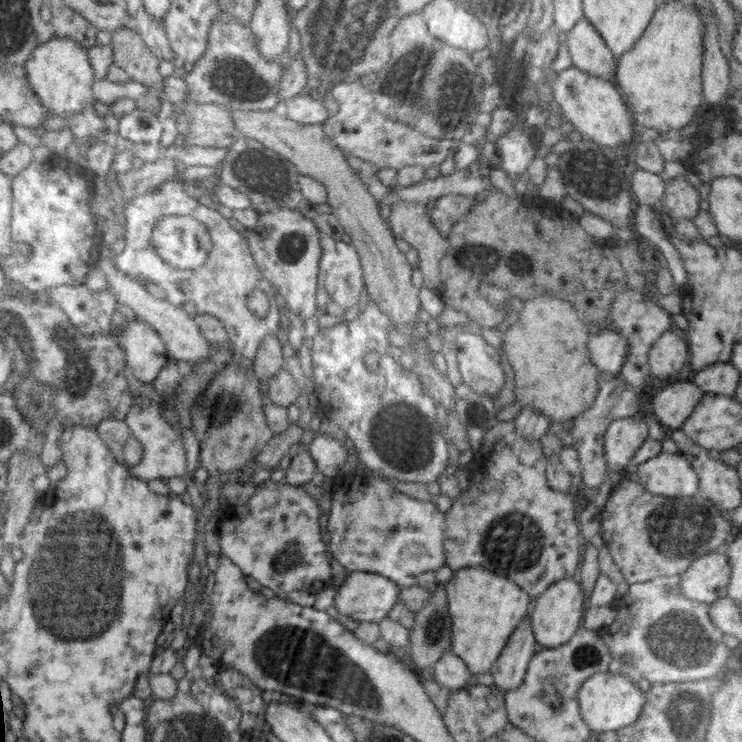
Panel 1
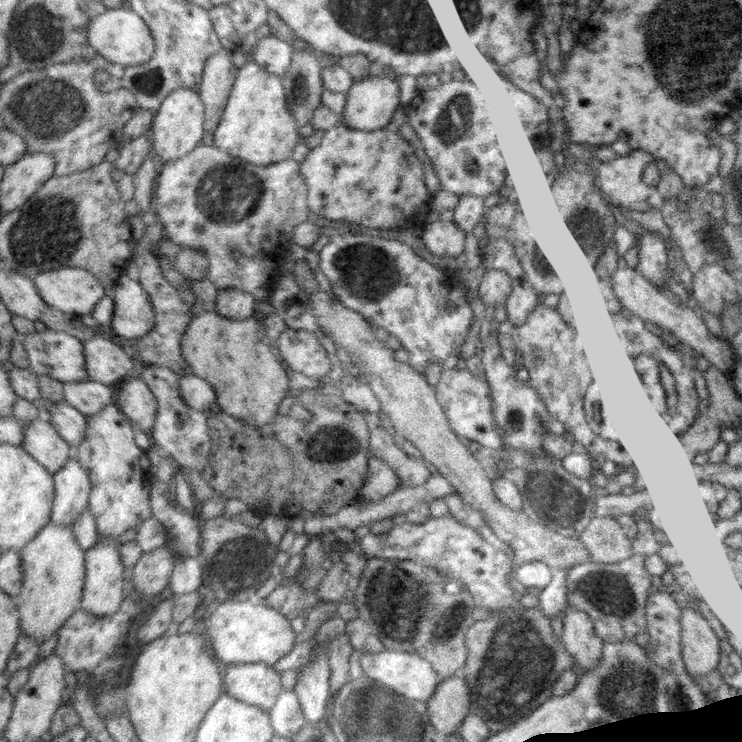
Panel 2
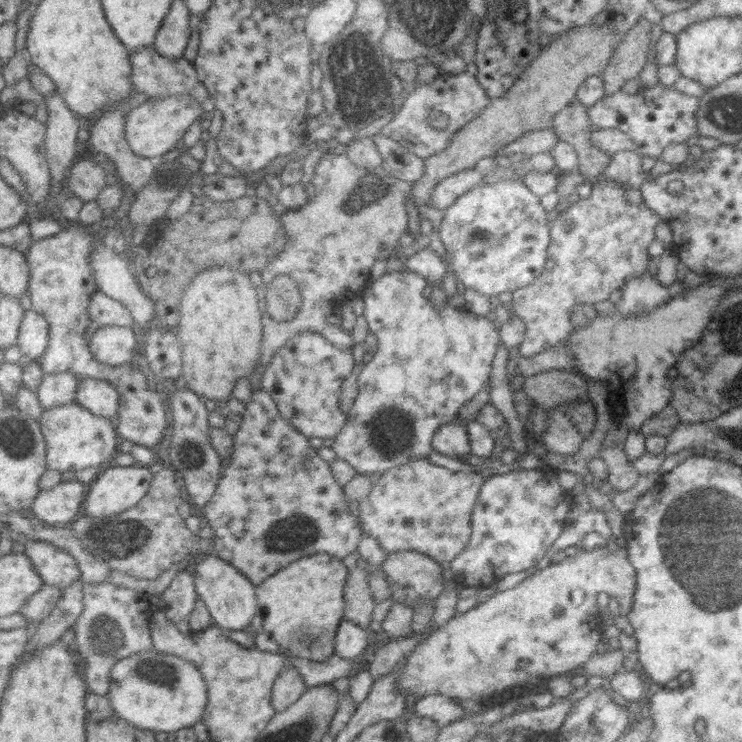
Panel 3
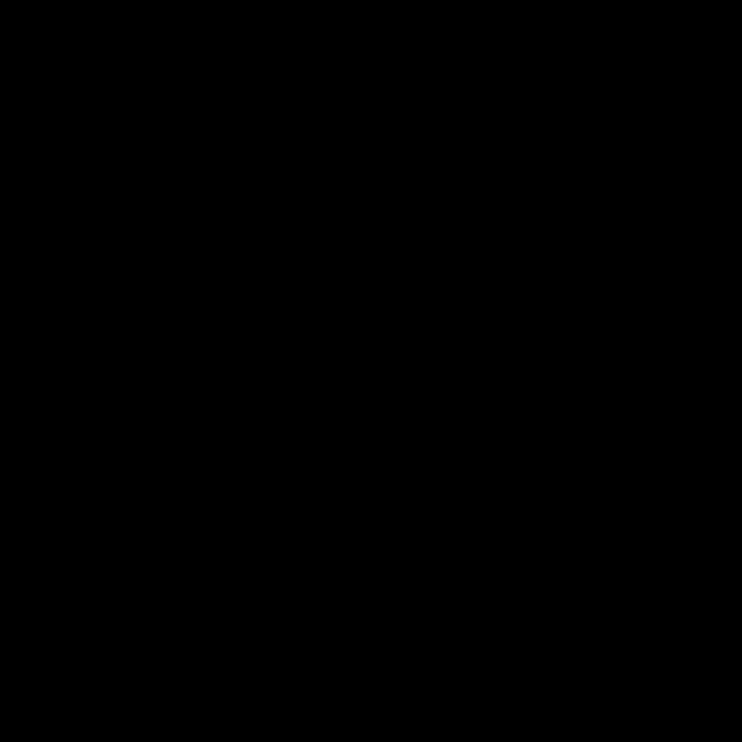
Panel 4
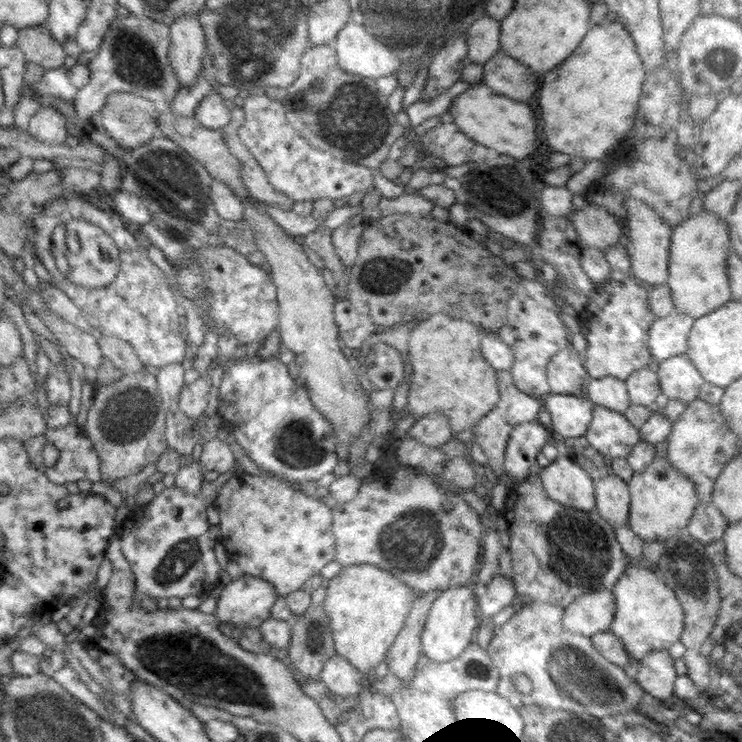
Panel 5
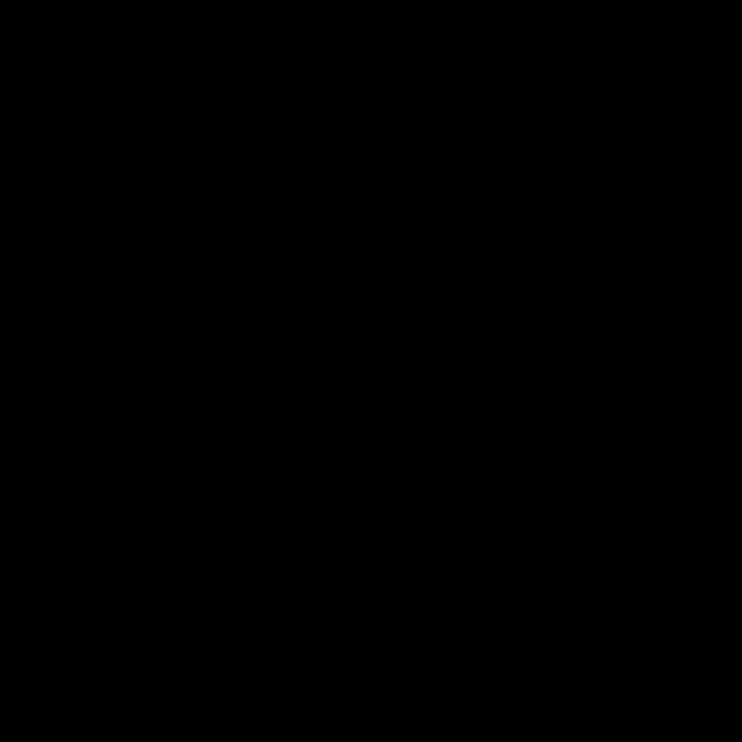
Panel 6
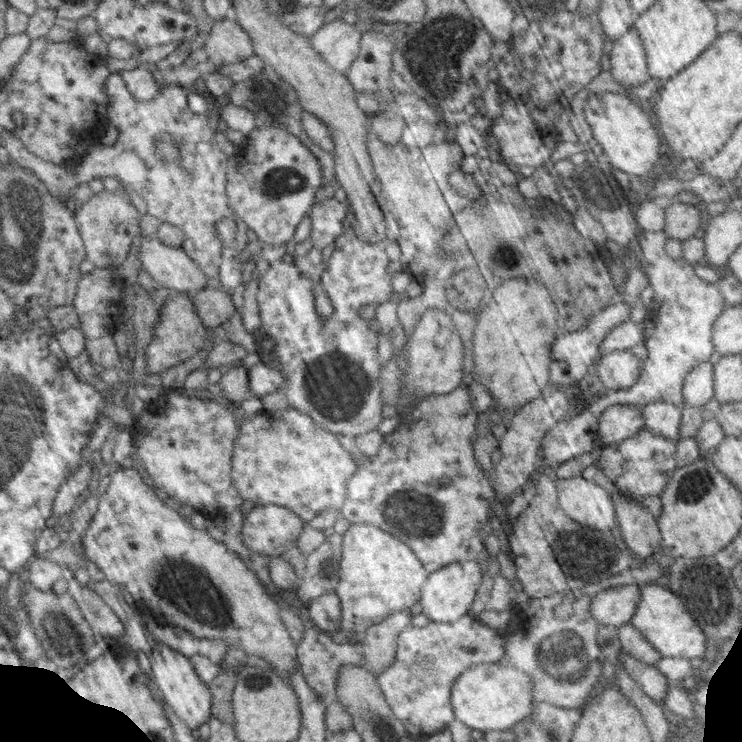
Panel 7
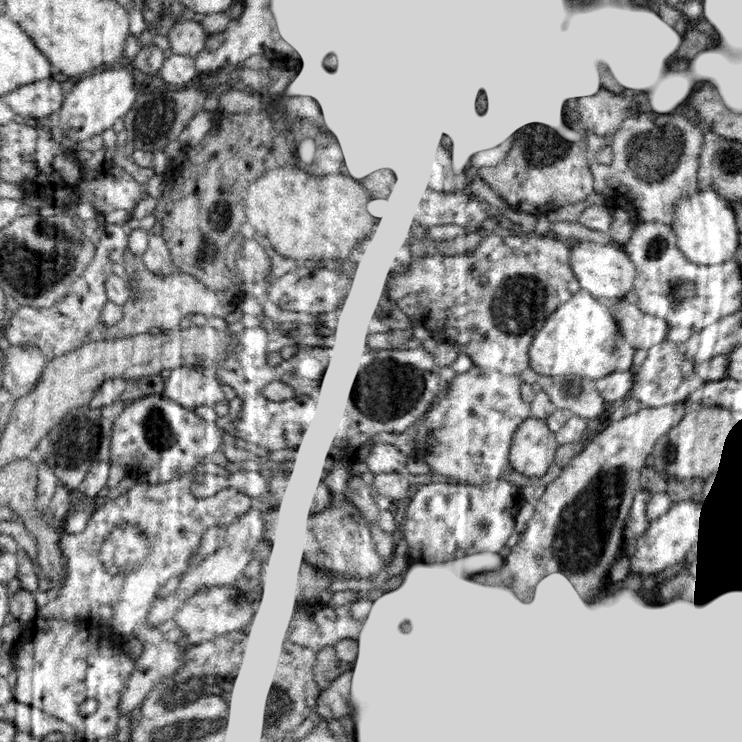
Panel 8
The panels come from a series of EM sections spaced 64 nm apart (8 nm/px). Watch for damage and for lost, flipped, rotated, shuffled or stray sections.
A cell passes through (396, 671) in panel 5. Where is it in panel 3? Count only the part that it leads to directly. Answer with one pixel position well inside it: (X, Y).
(289, 686)

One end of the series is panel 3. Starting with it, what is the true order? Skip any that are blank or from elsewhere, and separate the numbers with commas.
3, 7, 8, 1, 2, 5

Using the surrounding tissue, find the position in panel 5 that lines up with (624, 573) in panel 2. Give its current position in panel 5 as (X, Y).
(119, 81)

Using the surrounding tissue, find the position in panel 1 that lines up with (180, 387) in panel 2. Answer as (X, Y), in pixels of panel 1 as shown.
(614, 361)

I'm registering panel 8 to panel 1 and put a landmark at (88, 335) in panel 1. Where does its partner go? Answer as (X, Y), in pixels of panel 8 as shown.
(190, 667)

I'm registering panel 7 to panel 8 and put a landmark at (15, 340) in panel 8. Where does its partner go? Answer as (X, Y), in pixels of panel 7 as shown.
(360, 34)

